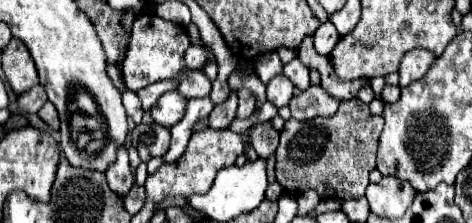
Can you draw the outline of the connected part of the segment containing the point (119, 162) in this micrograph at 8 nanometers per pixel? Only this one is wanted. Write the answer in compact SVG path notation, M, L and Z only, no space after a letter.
M120 146L116 152L116 162L108 166L106 170L106 180L108 186L116 192L120 192L120 196L126 196L128 190L134 186L132 174L130 174L130 164L128 164L128 150L126 146Z

